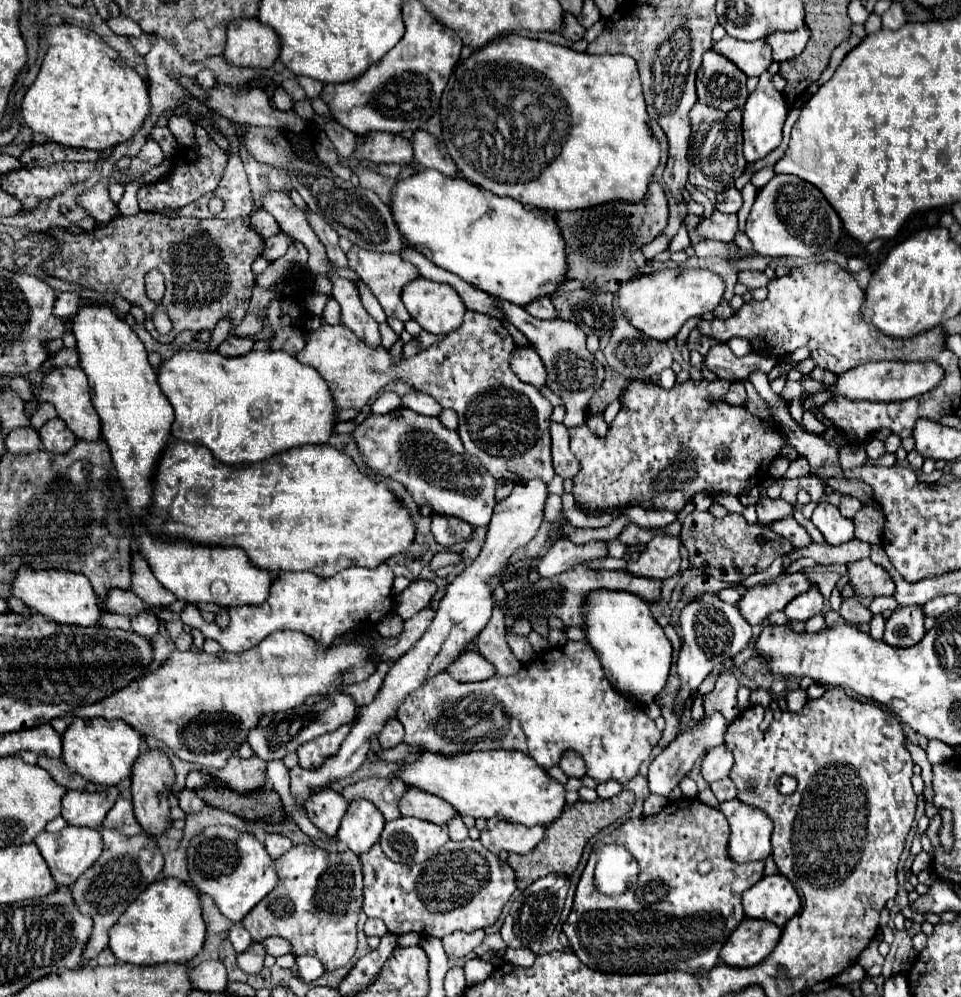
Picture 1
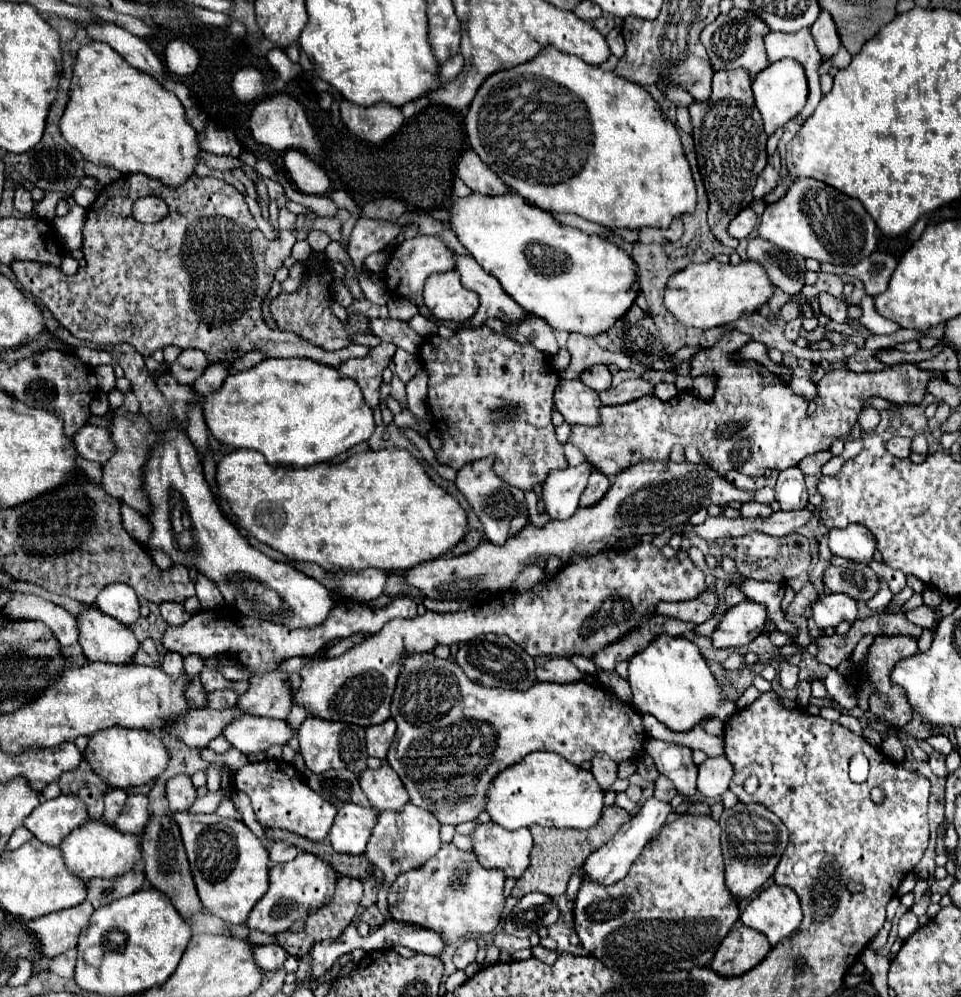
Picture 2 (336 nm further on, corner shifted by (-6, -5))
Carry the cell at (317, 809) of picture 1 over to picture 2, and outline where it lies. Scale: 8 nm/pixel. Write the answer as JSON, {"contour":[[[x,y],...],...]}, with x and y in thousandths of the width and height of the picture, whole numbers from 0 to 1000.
{"contour":[[[259,763],[251,771],[242,773],[242,787],[247,793],[259,797],[265,819],[274,831],[297,831],[324,844],[336,844],[347,827],[351,811],[328,797],[328,793],[307,777],[307,769],[299,763]]]}

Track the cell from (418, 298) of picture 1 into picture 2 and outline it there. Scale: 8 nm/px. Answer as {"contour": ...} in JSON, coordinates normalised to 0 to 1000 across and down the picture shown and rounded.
{"contour":[[[476,272],[448,276],[442,282],[440,302],[444,310],[459,322],[482,324],[498,310],[498,296],[480,286]]]}

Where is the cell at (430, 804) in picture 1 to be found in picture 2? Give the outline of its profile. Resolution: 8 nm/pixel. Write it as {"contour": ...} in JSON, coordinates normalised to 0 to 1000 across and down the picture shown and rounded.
{"contour":[[[399,765],[394,771],[376,773],[374,787],[392,813],[415,813],[421,805],[426,805],[415,777],[403,765]]]}

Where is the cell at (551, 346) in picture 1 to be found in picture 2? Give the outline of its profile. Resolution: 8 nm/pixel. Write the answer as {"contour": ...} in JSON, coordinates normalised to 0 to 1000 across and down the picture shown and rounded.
{"contour":[[[621,366],[621,368],[615,368],[613,372],[609,372],[605,376],[605,382],[619,390],[619,392],[632,392],[636,388],[636,372],[632,370],[632,366]]]}

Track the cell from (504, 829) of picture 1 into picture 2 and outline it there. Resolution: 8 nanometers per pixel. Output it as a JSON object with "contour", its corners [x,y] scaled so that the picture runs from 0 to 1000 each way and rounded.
{"contour":[[[517,825],[498,827],[492,834],[494,858],[503,870],[515,870],[525,876],[525,880],[540,882],[550,870],[550,856],[555,842],[550,831],[528,834]]]}

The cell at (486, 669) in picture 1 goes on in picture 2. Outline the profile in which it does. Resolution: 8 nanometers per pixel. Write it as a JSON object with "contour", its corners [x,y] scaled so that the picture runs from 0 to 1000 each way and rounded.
{"contour":[[[501,637],[496,641],[490,641],[480,647],[473,663],[484,673],[484,677],[501,685],[505,689],[523,689],[523,691],[550,691],[559,685],[557,681],[557,663],[548,653],[544,653],[538,645],[534,645],[528,639],[517,637]]]}

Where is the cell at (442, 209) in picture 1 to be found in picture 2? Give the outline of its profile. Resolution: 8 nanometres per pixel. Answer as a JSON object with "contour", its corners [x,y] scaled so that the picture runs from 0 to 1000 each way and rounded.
{"contour":[[[492,194],[490,198],[484,198],[484,200],[478,200],[471,210],[469,210],[469,226],[471,226],[471,232],[476,234],[478,242],[484,246],[484,250],[490,254],[490,258],[494,258],[494,262],[507,272],[511,274],[513,278],[519,280],[519,284],[523,286],[523,290],[544,308],[548,310],[550,314],[567,320],[575,330],[584,330],[584,332],[592,332],[592,334],[605,334],[605,336],[611,336],[611,338],[621,338],[630,332],[634,332],[642,320],[646,320],[661,304],[663,296],[665,296],[665,272],[663,272],[663,264],[650,254],[650,250],[642,248],[640,244],[636,244],[634,240],[627,240],[623,236],[611,236],[607,234],[605,230],[598,230],[598,228],[590,228],[590,226],[584,226],[582,222],[578,222],[578,218],[553,204],[548,204],[542,196],[538,194],[525,194],[525,196],[517,196],[517,198],[511,198],[511,196],[498,196],[498,194]]]}

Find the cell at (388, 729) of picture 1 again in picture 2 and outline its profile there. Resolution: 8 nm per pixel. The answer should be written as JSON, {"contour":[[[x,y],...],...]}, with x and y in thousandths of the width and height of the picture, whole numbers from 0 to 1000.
{"contour":[[[403,721],[401,725],[394,727],[386,727],[382,729],[382,737],[380,737],[380,745],[382,745],[382,755],[386,759],[392,759],[396,763],[401,763],[403,753],[407,749],[409,737],[411,737],[411,723]]]}

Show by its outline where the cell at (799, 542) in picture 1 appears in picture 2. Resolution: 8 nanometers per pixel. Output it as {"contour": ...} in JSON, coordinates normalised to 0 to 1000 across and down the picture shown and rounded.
{"contour":[[[781,503],[781,505],[773,505],[769,513],[771,513],[773,519],[800,519],[800,517],[804,515],[802,509],[794,507],[794,505],[786,505],[786,503]]]}

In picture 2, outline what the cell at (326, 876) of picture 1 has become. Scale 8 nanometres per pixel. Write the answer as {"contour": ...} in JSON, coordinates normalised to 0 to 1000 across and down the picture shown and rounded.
{"contour":[[[313,854],[305,864],[284,868],[280,872],[280,894],[270,902],[270,906],[261,912],[257,928],[259,932],[272,932],[280,938],[286,934],[294,934],[309,926],[309,922],[317,922],[322,916],[326,916],[330,910],[340,908],[344,904],[344,898],[349,896],[349,880],[344,868],[340,868],[336,862]]]}

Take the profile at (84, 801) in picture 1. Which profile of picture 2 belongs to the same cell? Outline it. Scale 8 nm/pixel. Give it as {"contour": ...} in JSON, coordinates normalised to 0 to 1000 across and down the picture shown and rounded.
{"contour":[[[61,797],[59,801],[41,805],[41,809],[36,809],[36,813],[32,813],[32,817],[24,823],[24,829],[43,846],[61,850],[78,829],[93,821],[86,807],[86,801],[78,797]]]}

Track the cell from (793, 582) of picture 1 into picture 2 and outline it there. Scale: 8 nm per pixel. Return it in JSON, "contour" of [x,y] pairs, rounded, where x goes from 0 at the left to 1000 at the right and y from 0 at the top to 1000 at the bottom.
{"contour":[[[773,603],[757,611],[757,615],[750,619],[740,637],[742,649],[757,651],[779,647],[786,639],[794,635],[796,621],[798,621],[796,607],[790,607],[786,603]]]}

